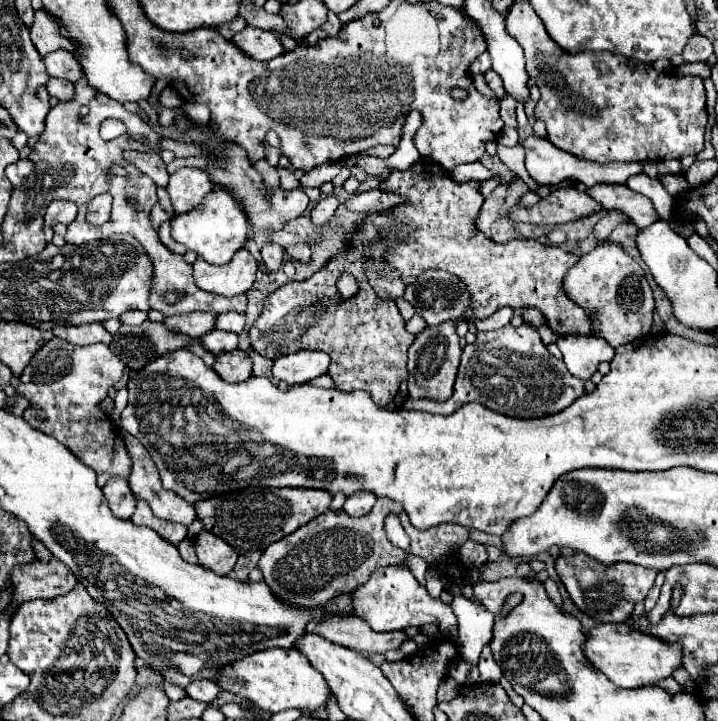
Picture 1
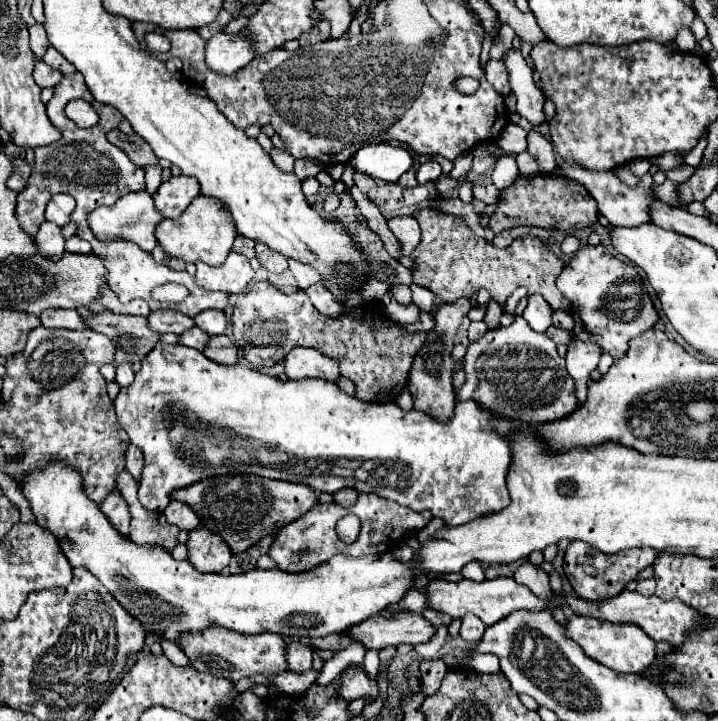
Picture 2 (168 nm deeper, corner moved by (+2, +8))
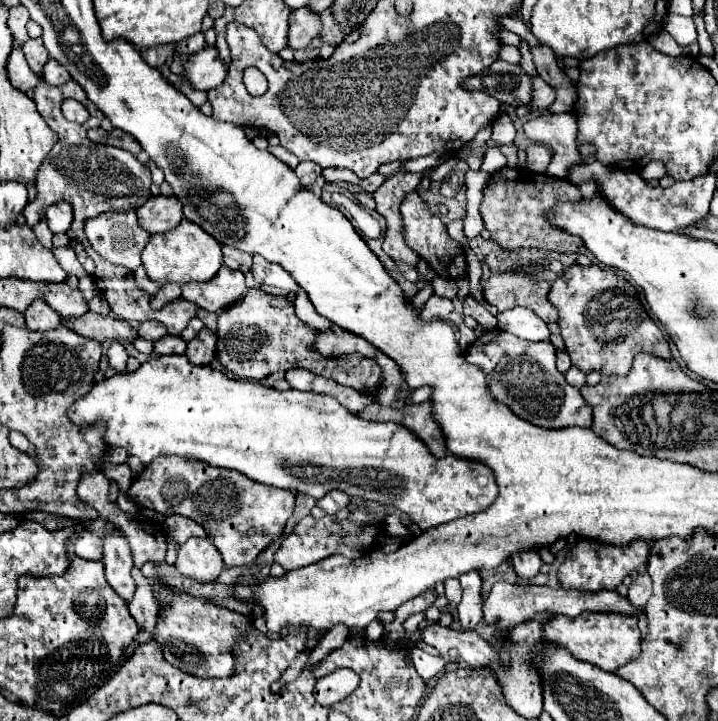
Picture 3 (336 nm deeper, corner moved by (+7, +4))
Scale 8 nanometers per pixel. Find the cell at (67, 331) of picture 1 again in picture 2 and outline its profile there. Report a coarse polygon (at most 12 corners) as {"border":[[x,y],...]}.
{"border":[[46,310],[40,314],[46,328],[88,330],[76,310]]}

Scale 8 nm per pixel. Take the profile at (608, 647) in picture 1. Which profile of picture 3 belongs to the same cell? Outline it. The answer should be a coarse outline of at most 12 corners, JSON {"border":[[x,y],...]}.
{"border":[[581,612],[543,638],[613,672],[639,656],[635,616]]}

